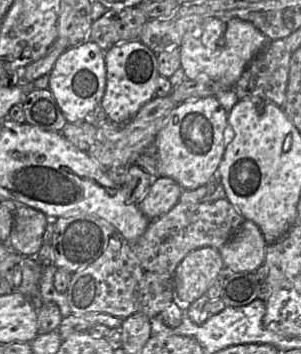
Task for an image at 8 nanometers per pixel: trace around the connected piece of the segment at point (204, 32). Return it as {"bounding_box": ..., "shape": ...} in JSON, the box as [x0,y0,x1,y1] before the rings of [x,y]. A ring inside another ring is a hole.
{"bounding_box":[180,18,269,87],"shape":[[[212,18],[200,30],[193,30],[183,38],[180,64],[187,79],[209,77],[234,87],[246,66],[268,43],[269,39],[252,23],[238,18]]]}

